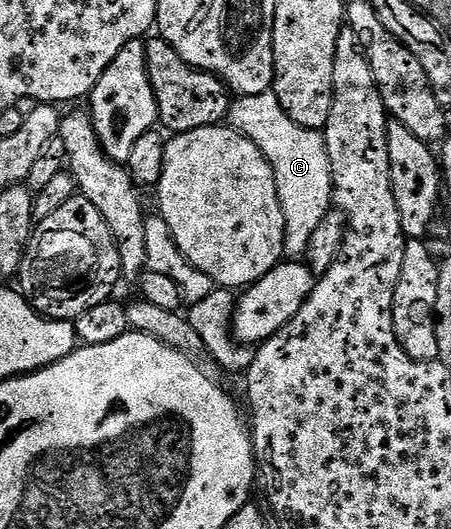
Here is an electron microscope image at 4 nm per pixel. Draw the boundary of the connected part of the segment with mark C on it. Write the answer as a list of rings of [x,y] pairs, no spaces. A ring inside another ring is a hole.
[[[271,90],[263,94],[237,96],[230,103],[227,124],[255,142],[263,158],[267,158],[275,174],[279,206],[285,219],[285,256],[304,257],[311,234],[315,234],[323,214],[327,214],[333,204],[331,158],[327,154],[324,135],[316,128],[304,128],[291,122],[283,106],[279,106],[279,98]]]

